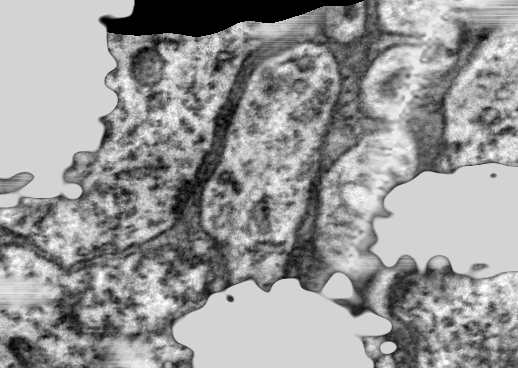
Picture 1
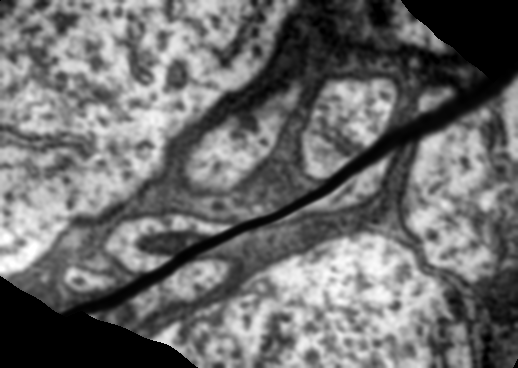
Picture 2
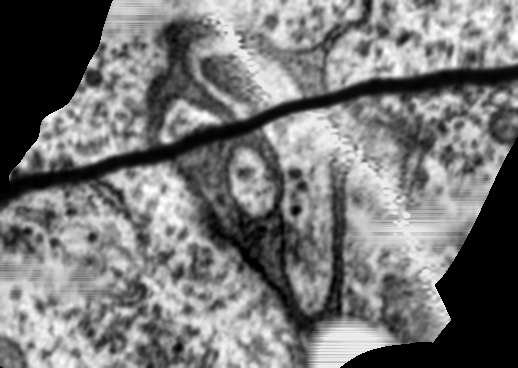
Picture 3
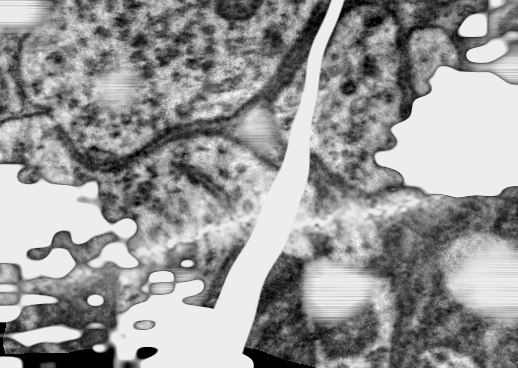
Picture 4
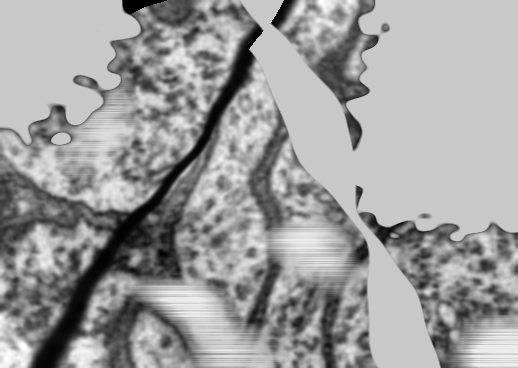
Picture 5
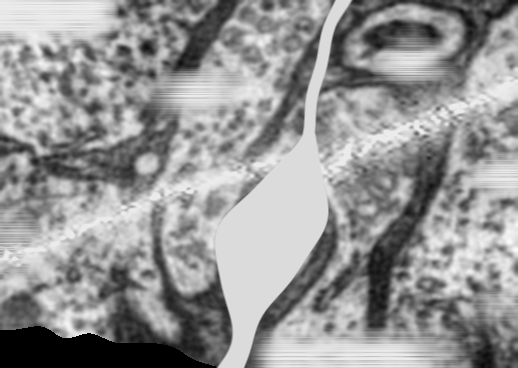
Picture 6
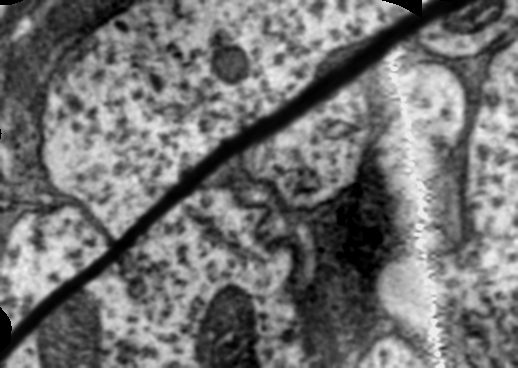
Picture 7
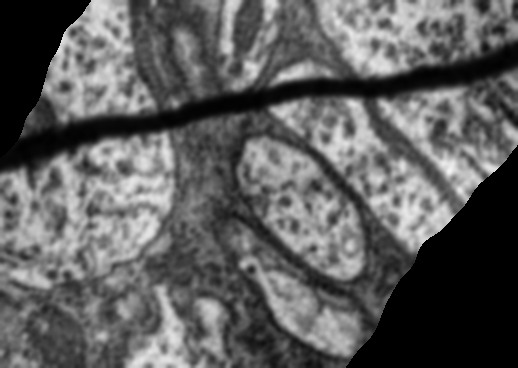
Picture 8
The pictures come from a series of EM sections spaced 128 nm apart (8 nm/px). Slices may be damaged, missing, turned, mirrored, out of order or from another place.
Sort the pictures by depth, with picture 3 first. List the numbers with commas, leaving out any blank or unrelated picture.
3, 2, 8, 5, 6, 1, 7, 4

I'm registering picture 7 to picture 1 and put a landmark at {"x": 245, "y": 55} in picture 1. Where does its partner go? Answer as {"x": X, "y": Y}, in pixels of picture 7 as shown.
{"x": 320, "y": 50}

